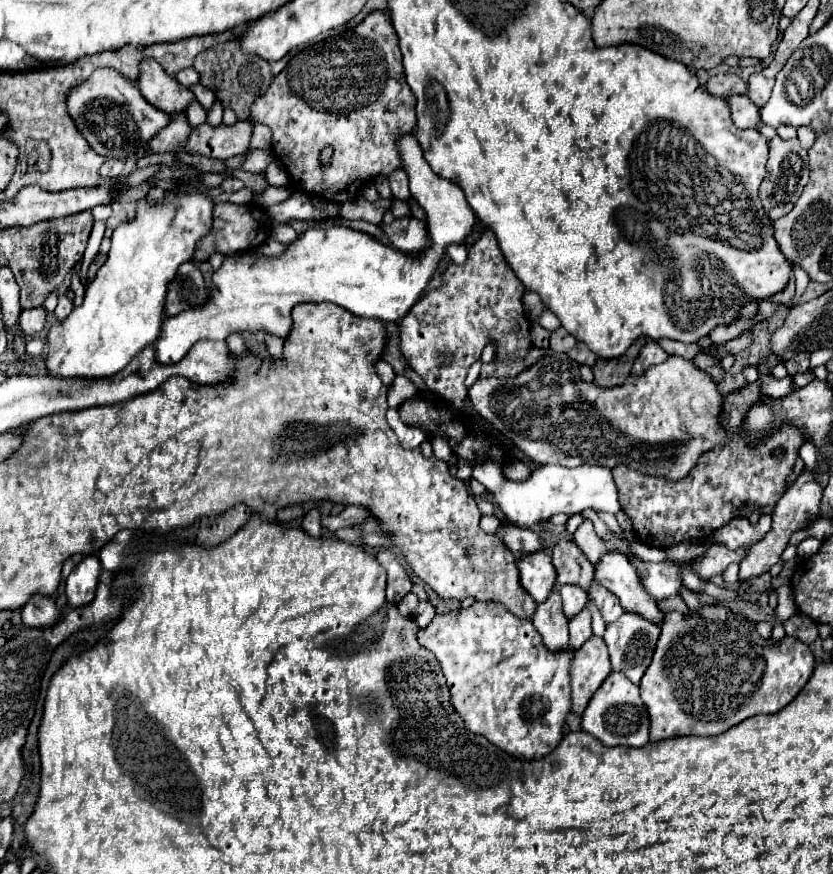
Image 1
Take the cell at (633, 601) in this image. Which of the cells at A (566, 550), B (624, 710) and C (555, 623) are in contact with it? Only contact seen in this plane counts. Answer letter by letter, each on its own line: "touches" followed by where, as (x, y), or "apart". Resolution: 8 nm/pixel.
A: touches (594, 571)
B: apart
C: apart

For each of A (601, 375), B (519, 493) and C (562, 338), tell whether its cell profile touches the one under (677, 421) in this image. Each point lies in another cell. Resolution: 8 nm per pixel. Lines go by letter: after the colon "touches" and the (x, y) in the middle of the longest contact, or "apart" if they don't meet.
A: touches (611, 386)
B: touches (576, 466)
C: touches (557, 351)

